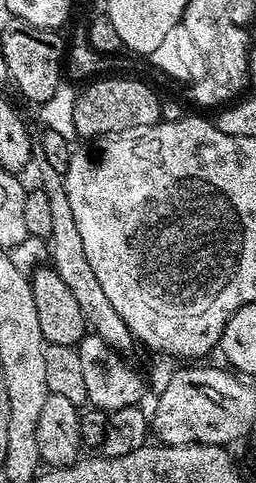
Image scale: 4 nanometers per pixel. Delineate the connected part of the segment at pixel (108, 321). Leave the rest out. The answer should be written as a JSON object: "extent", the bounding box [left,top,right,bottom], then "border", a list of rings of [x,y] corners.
{"extent":[43,169,131,352],"border":[[[46,169],[43,189],[47,200],[51,200],[51,236],[47,239],[47,258],[51,269],[59,276],[63,276],[63,284],[71,288],[79,304],[79,312],[83,312],[85,325],[94,334],[112,346],[118,352],[125,352],[131,343],[131,335],[126,330],[123,320],[115,308],[107,301],[95,272],[91,272],[91,263],[87,261],[87,251],[83,249],[83,239],[79,236],[79,227],[75,225],[75,215],[71,213],[71,200],[67,200],[67,192],[62,175],[56,174],[51,169]]]}

